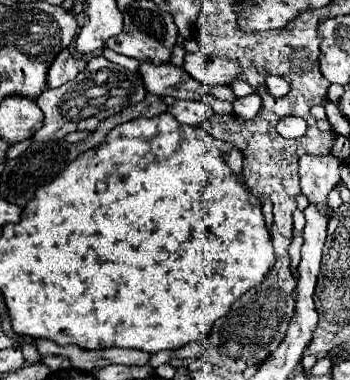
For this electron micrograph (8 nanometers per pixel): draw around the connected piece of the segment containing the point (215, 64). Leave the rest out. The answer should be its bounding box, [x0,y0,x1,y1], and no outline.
[183,52,239,86]

